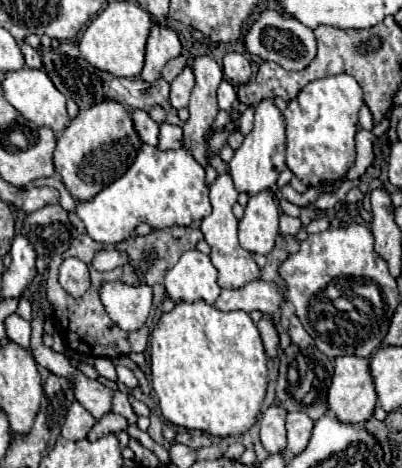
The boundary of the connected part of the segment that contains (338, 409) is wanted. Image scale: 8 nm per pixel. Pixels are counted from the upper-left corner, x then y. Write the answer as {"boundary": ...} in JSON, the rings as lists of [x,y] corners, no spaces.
{"boundary":[[[341,356],[335,358],[335,372],[333,372],[333,382],[327,392],[327,408],[339,422],[351,422],[351,426],[363,426],[371,416],[375,408],[375,388],[373,380],[369,374],[369,360],[367,358],[357,358],[357,356]]]}

